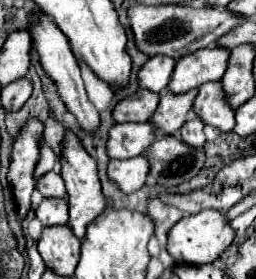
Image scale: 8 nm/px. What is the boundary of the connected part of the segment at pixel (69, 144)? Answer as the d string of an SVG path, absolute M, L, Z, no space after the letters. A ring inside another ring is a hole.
M67 133L65 141L63 141L63 155L61 155L61 177L65 181L67 187L67 201L69 201L69 221L67 225L71 227L71 231L83 239L87 225L103 213L103 209L107 207L107 201L101 193L101 183L97 177L97 165L93 161L93 157L89 157L87 151L83 151L83 147L79 145L79 139L73 133Z

